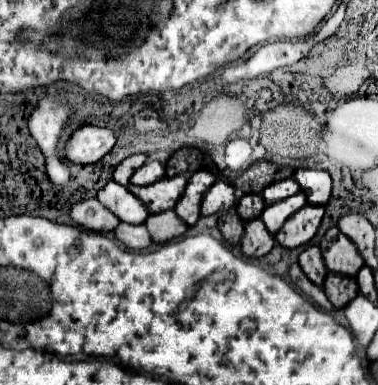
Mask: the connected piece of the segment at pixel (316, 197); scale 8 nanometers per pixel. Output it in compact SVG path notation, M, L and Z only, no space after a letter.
M297 169L295 181L301 185L301 191L307 195L311 205L325 205L331 197L331 177L327 171L317 169Z

